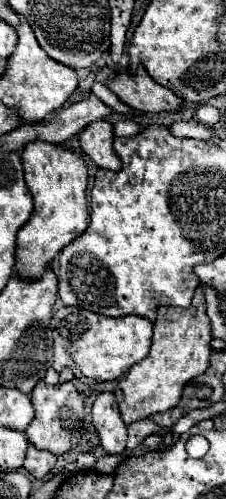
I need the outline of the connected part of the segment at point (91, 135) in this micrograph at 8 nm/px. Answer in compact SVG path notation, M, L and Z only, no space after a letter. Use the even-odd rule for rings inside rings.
M93 122L79 134L79 146L83 154L87 154L97 168L117 172L121 168L119 156L113 152L113 126L109 122Z

